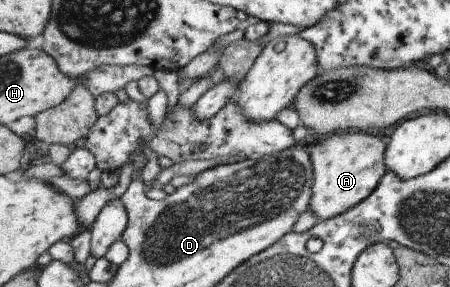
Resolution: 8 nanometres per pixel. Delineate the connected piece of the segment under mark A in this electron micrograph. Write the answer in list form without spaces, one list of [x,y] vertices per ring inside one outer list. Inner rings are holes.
[[[367,132],[335,133],[310,148],[314,162],[315,185],[311,209],[317,219],[327,221],[365,201],[382,183],[387,169],[387,137]]]

